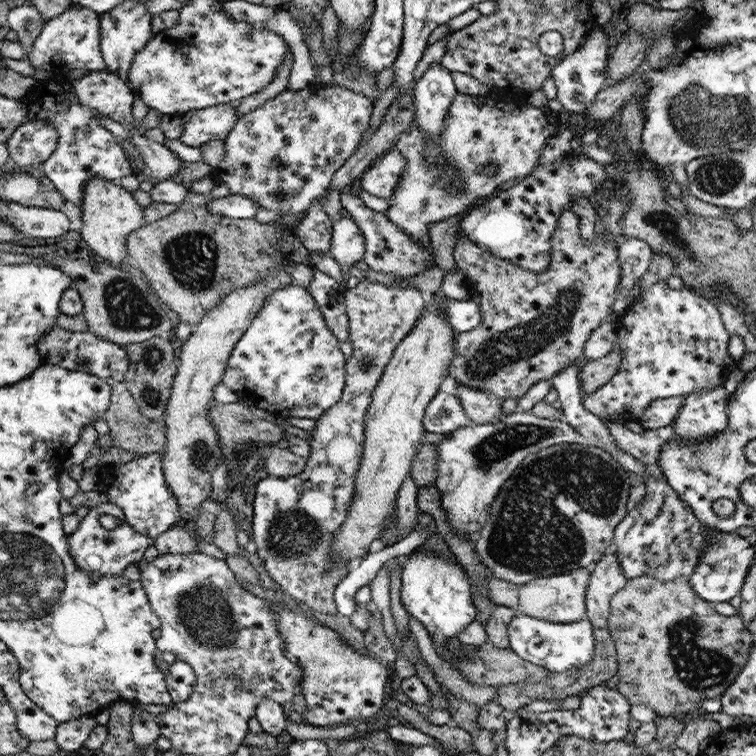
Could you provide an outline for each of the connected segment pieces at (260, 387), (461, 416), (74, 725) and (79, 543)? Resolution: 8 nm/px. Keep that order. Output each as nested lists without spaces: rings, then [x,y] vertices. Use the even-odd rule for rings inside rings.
[[[284,285],[268,295],[268,302],[257,312],[245,333],[236,342],[222,382],[247,405],[263,408],[280,418],[312,418],[317,421],[324,411],[332,408],[342,397],[346,382],[346,360],[334,332],[326,326],[314,297],[304,287]]]
[[[441,390],[426,407],[422,422],[426,432],[441,435],[472,424],[468,415],[464,414],[459,398]]]
[[[92,713],[84,714],[72,721],[59,723],[54,738],[58,748],[70,752],[82,749],[96,724],[95,715]]]
[[[110,501],[89,508],[80,526],[68,536],[68,551],[75,560],[76,566],[80,566],[79,570],[92,577],[122,576],[129,566],[138,565],[143,560],[146,550],[153,545],[155,546],[155,540],[134,530],[126,522],[123,510]],[[102,515],[118,517],[121,519],[121,524],[114,530],[106,530],[98,521]]]

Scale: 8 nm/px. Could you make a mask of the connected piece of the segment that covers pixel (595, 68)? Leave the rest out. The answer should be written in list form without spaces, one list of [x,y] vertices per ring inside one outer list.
[[[602,27],[590,32],[587,42],[580,48],[565,57],[552,71],[551,78],[556,85],[557,96],[555,97],[561,109],[561,115],[581,114],[584,115],[587,107],[594,102],[599,90],[607,85],[607,57],[608,46],[606,34]]]

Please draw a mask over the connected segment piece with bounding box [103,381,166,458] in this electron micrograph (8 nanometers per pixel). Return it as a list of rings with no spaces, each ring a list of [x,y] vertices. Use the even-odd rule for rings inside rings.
[[[124,381],[111,385],[111,406],[108,406],[107,414],[104,414],[103,419],[106,420],[110,428],[109,435],[114,446],[134,452],[134,458],[144,457],[144,455],[152,453],[164,456],[164,449],[166,449],[166,424],[164,424],[164,420],[146,418],[140,412],[138,404],[134,402]]]

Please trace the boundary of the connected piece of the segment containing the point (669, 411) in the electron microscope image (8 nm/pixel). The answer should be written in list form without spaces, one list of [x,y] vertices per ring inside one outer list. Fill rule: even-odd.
[[[686,395],[656,399],[646,407],[646,411],[636,421],[643,425],[646,431],[671,425],[678,417],[684,397]]]

